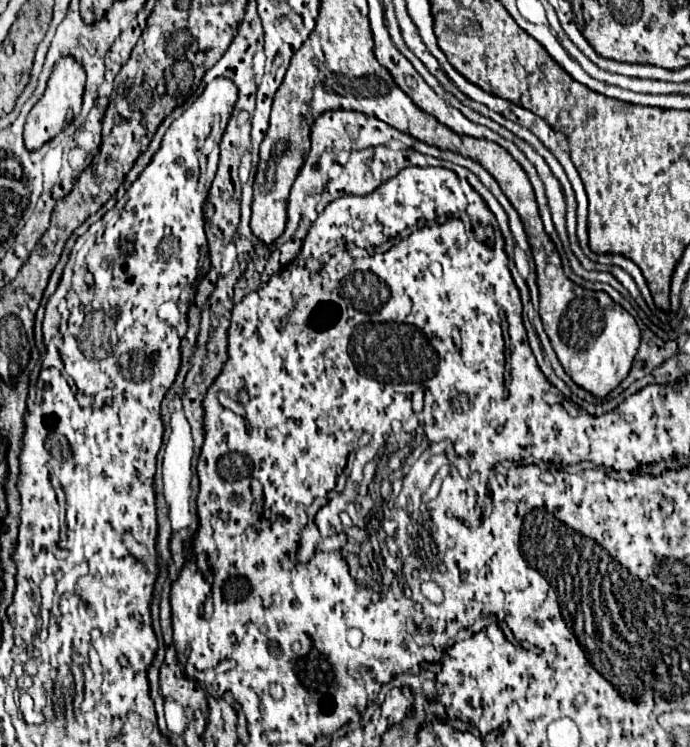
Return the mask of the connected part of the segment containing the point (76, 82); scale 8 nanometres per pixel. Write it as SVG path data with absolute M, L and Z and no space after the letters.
M62 57L62 61L58 61L58 65L54 67L54 73L48 81L44 97L34 105L34 109L28 115L28 121L24 127L24 145L28 151L38 151L46 141L62 133L62 129L68 127L72 119L80 115L84 83L86 83L86 75L82 73L82 67L72 57Z

